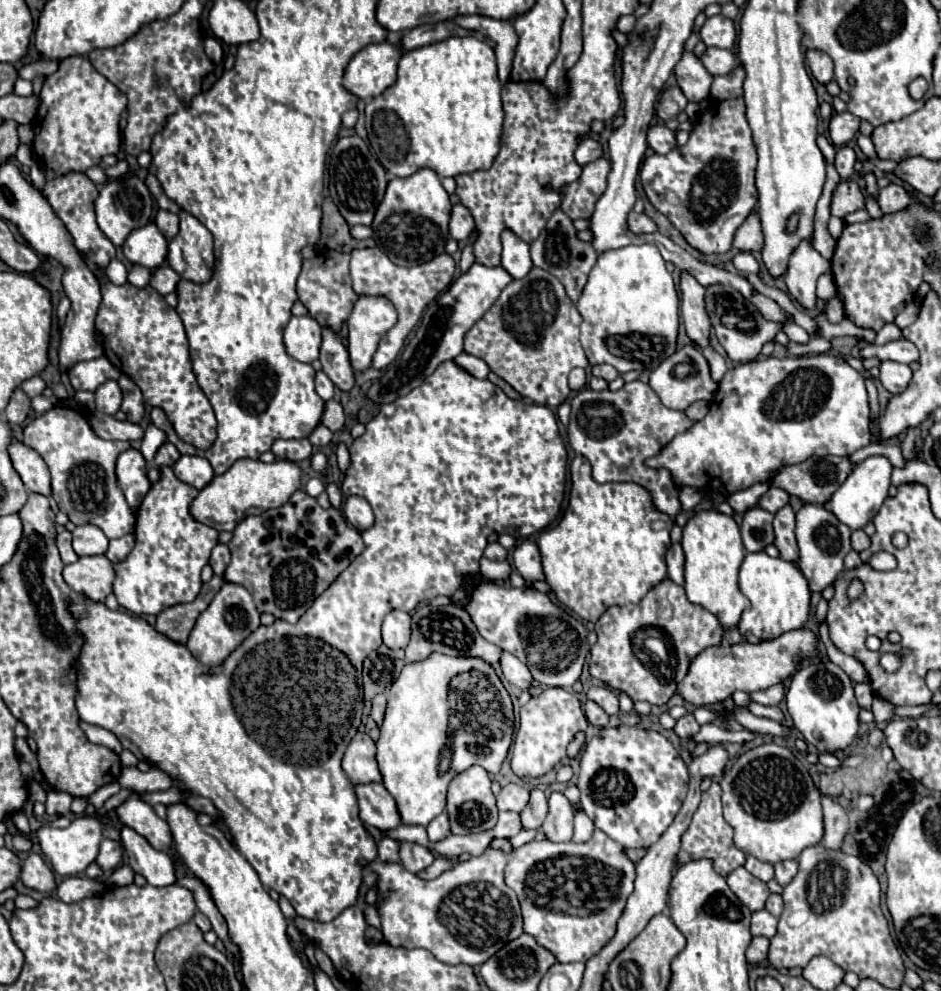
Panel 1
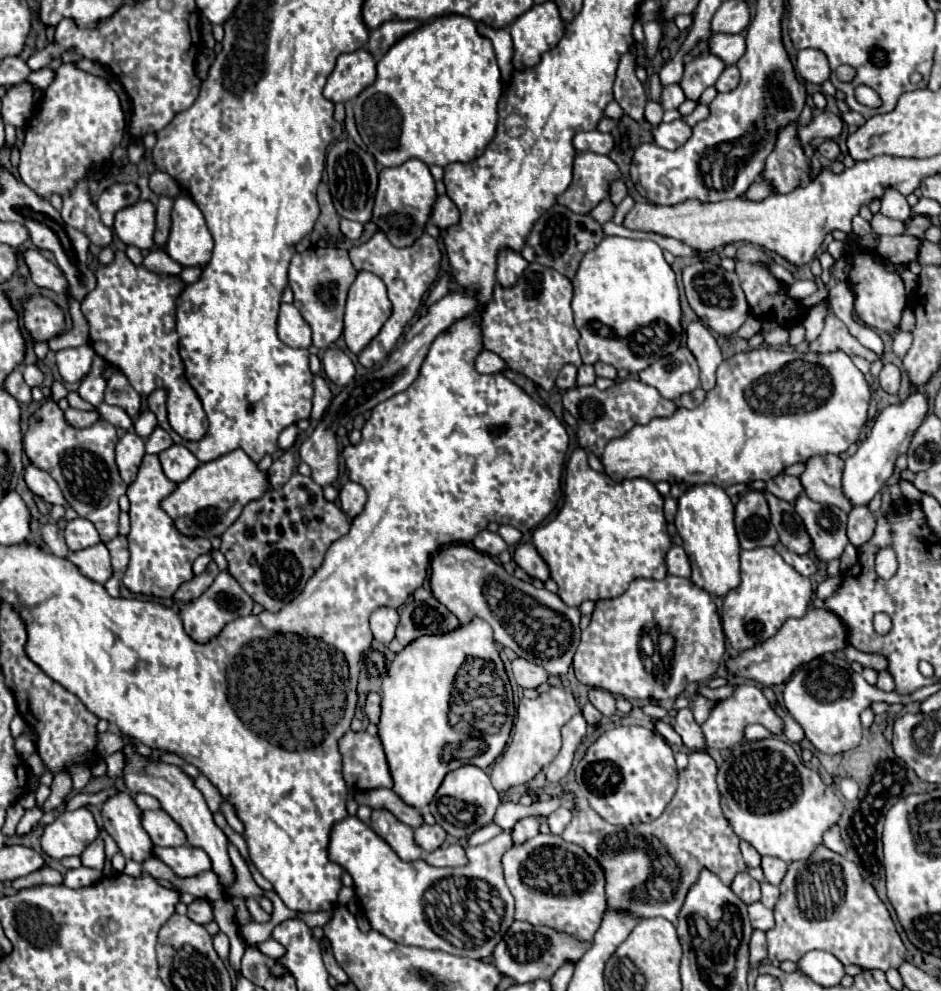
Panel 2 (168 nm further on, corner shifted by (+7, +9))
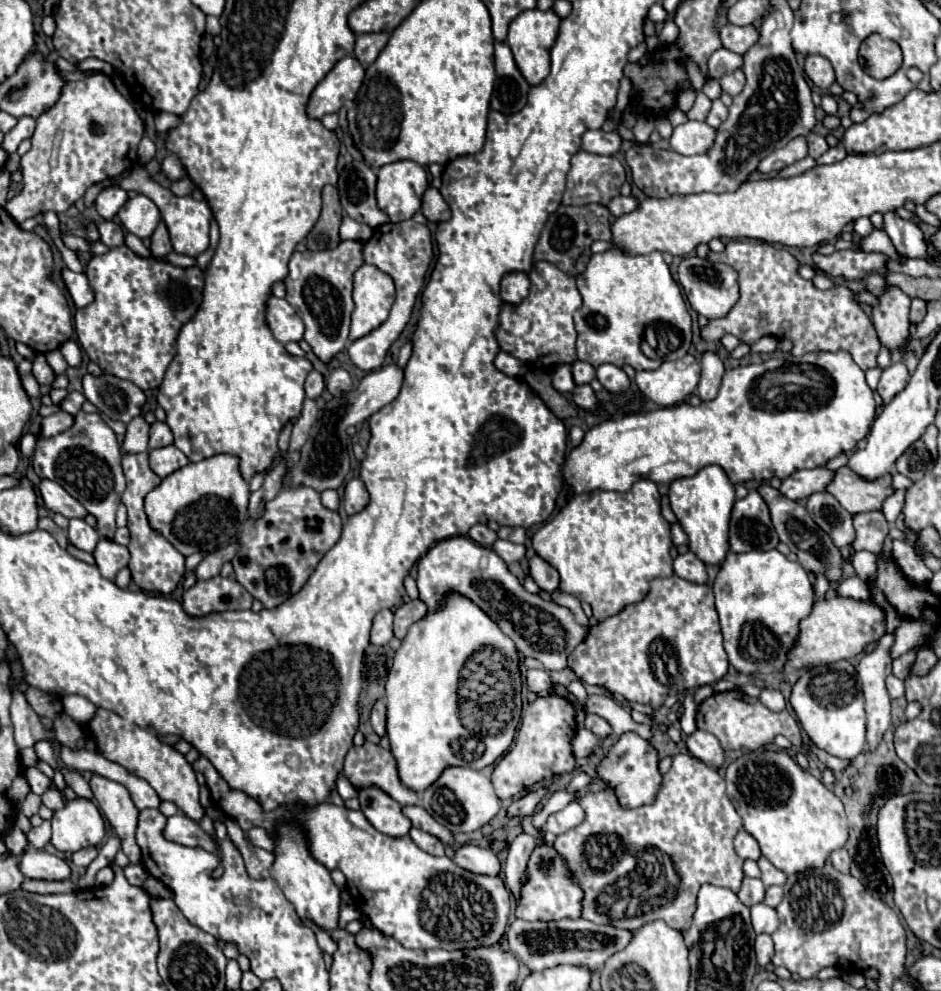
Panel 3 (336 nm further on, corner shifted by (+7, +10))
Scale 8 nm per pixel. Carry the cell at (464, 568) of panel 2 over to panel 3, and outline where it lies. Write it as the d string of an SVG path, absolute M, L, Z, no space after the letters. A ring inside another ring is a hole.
M452 537L436 543L418 561L418 591L430 611L442 607L448 593L460 593L474 601L498 627L508 635L524 657L538 659L546 671L562 671L574 647L584 639L586 627L578 625L568 607L528 593L522 583L510 573L508 565L492 549L472 543L468 537Z

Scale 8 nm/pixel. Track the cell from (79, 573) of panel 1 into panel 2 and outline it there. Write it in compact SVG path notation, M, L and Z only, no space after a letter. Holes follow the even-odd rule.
M100 542L96 546L72 552L68 556L72 564L80 568L80 572L100 584L104 584L112 576L112 566L110 566L110 552L108 548Z

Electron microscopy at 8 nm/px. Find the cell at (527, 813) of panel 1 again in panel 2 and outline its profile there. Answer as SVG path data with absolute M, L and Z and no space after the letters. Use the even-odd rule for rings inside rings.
M524 818L514 826L512 840L514 840L514 844L524 844L524 840L528 840L536 834L538 834L538 820L536 818Z

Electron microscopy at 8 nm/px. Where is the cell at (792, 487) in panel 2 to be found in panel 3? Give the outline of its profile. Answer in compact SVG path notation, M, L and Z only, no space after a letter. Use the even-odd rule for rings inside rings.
M816 467L816 469L804 469L804 471L796 471L790 477L786 477L780 485L780 493L792 501L800 501L806 499L812 493L824 491L824 487L828 485L828 479L832 479L832 471L824 469L824 467Z

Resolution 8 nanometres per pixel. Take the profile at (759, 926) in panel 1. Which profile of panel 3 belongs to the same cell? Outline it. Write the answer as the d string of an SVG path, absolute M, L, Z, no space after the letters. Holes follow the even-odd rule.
M764 903L754 905L752 907L752 925L754 925L756 933L772 933L772 931L776 931L776 927L780 925L776 909L772 909L772 907L764 905Z

